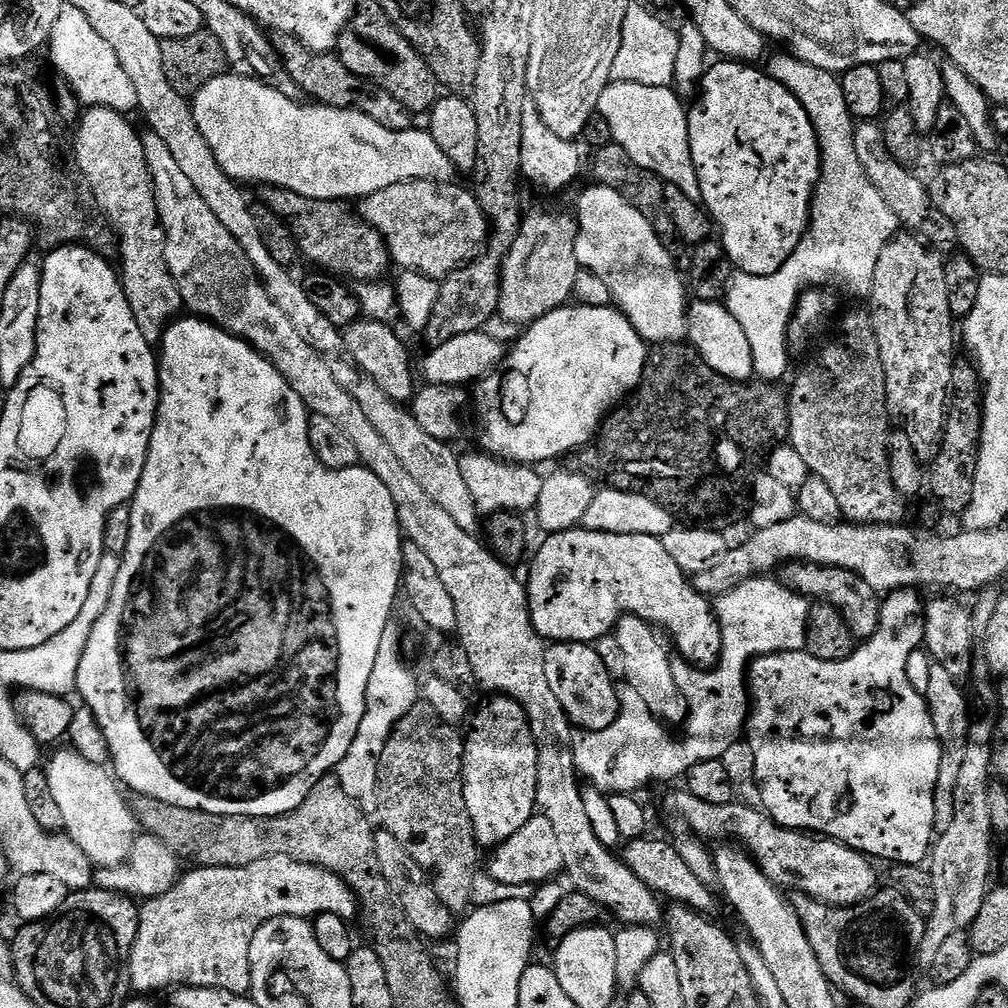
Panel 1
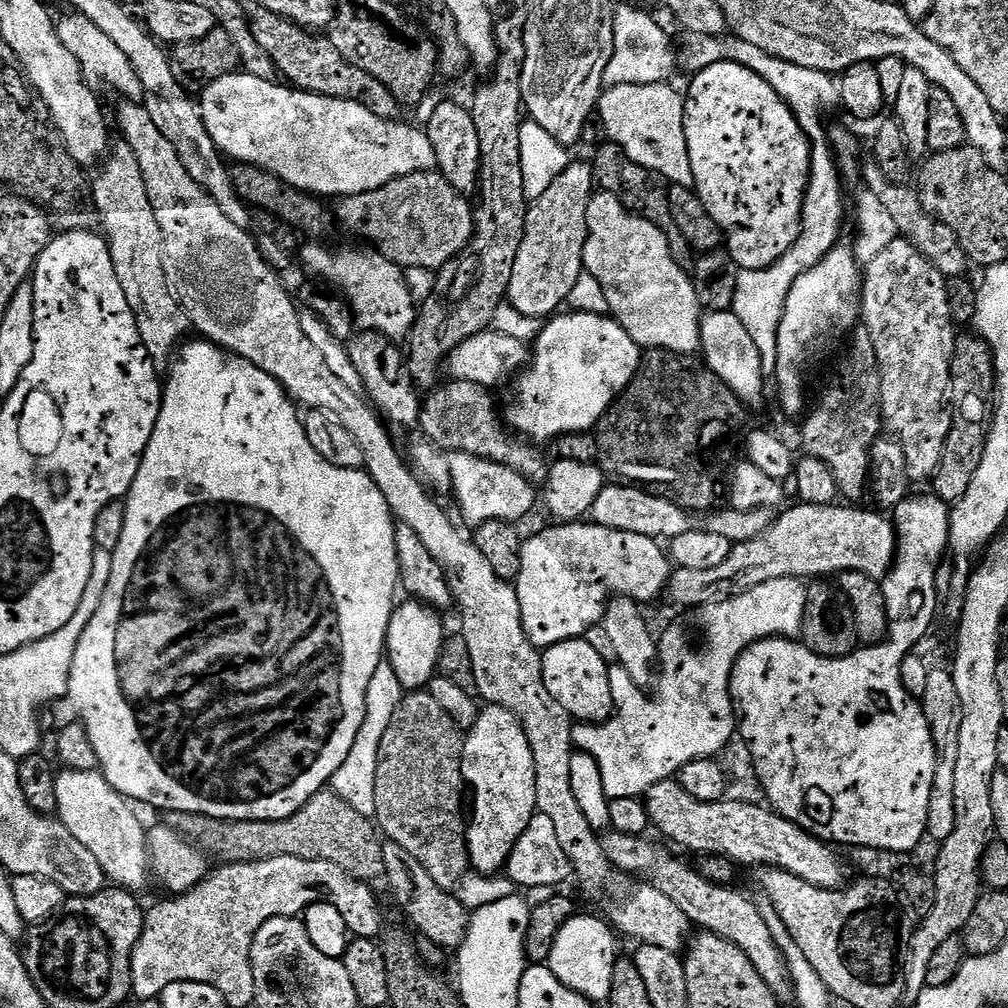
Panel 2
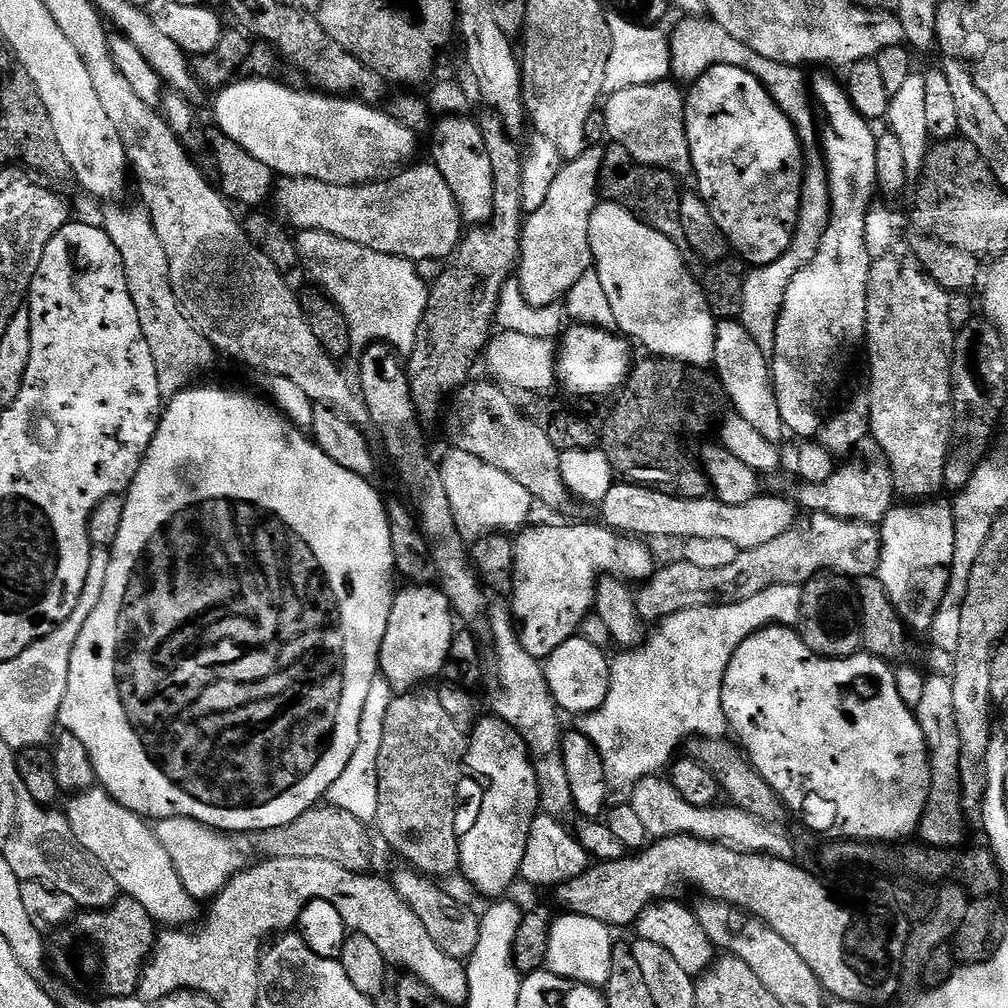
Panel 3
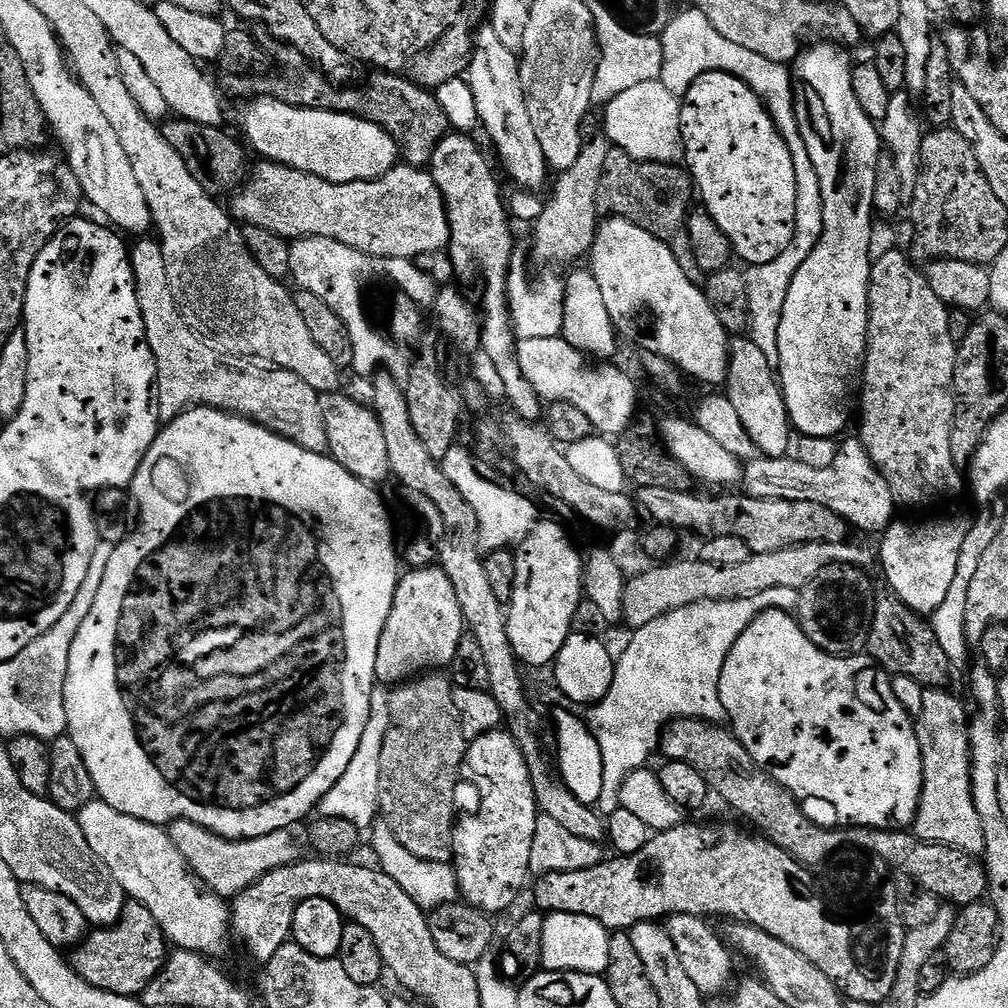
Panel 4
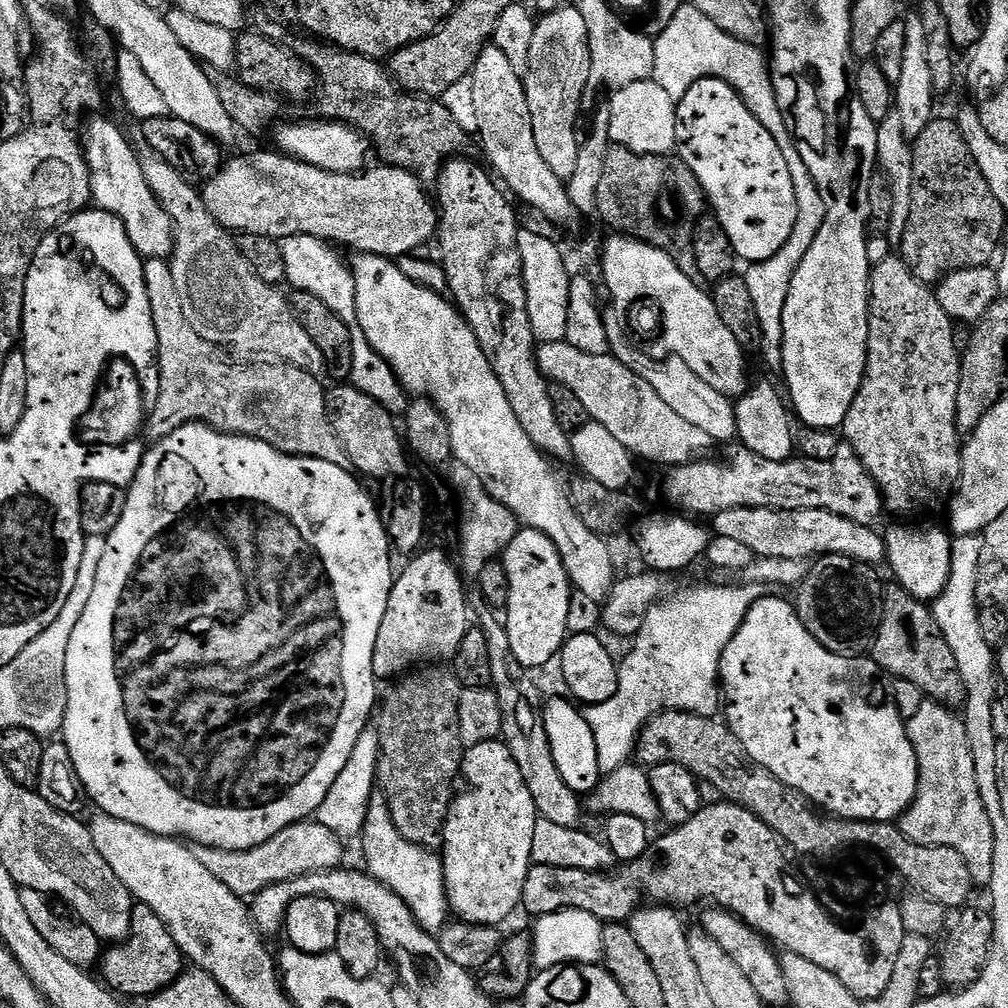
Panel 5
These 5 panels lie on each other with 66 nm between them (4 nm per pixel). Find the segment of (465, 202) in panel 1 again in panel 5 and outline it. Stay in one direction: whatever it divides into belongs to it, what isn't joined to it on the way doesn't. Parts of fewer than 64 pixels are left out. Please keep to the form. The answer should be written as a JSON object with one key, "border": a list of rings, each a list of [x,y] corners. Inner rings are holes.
{"border":[[[279,150],[272,152],[248,152],[245,156],[236,156],[227,161],[221,167],[220,172],[214,178],[210,178],[203,185],[202,195],[206,202],[206,210],[224,228],[233,234],[258,234],[259,236],[269,236],[272,240],[285,240],[287,236],[316,236],[319,240],[331,242],[333,245],[349,244],[356,254],[365,256],[387,256],[389,258],[404,258],[414,250],[416,246],[422,246],[433,239],[438,232],[438,208],[434,203],[433,197],[424,193],[425,185],[417,176],[411,176],[406,170],[393,168],[391,166],[379,166],[380,168],[369,167],[367,170],[359,172],[327,172],[318,166],[310,166],[306,162],[296,160],[293,156],[285,156]]]}

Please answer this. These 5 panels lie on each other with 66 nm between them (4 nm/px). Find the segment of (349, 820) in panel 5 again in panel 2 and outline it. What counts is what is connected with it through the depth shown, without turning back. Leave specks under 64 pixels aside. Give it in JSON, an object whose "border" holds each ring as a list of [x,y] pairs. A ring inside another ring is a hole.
{"border":[[[382,662],[378,670],[374,670],[374,678],[368,680],[366,690],[366,714],[362,722],[362,730],[358,730],[358,738],[354,738],[354,746],[350,746],[350,754],[346,754],[346,762],[338,766],[338,774],[334,774],[330,785],[331,791],[342,798],[342,802],[350,802],[358,814],[369,818],[375,817],[374,806],[374,774],[378,774],[378,750],[382,746],[382,734],[386,734],[386,726],[394,718],[400,701],[404,699],[406,690],[398,682],[398,674],[388,663]]]}

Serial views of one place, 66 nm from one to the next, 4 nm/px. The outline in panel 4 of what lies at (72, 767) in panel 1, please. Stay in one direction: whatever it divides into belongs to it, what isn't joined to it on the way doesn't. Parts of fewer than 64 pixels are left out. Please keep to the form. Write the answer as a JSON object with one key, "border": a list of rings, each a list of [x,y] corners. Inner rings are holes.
{"border":[[[99,798],[90,801],[78,813],[78,819],[86,842],[90,842],[90,850],[94,850],[110,874],[114,874],[125,897],[137,900],[154,914],[154,922],[162,926],[169,945],[209,958],[227,954],[228,943],[234,940],[229,901],[202,890],[182,854],[178,854],[178,846],[174,846],[161,825],[130,818],[130,814],[114,810],[114,806]]]}

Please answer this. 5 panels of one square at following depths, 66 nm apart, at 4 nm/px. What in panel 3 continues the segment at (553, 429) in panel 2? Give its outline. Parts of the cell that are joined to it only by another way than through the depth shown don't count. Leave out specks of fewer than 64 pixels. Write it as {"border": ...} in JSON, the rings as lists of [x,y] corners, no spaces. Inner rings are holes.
{"border":[[[569,327],[558,344],[559,383],[565,384],[576,396],[608,396],[612,391],[623,389],[634,364],[633,357],[628,357],[628,347],[627,339],[611,331],[596,327]]]}

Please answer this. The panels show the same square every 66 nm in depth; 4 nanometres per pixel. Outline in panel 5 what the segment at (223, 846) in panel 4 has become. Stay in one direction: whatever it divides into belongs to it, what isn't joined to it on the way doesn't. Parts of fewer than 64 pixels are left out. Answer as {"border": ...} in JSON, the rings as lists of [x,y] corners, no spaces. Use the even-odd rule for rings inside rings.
{"border":[[[315,822],[292,824],[286,830],[274,834],[270,842],[262,842],[262,846],[254,846],[241,852],[227,852],[217,848],[195,849],[198,862],[218,878],[218,882],[230,886],[234,894],[242,898],[251,898],[266,890],[266,886],[274,886],[278,882],[293,880],[315,872],[331,872],[345,863],[345,841],[334,835],[326,826]]]}

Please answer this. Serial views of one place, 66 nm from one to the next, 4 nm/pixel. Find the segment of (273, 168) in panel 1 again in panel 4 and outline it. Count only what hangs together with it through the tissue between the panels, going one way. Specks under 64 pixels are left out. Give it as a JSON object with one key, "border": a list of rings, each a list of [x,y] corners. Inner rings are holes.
{"border":[[[261,94],[245,103],[244,136],[251,151],[257,152],[260,158],[272,160],[275,164],[285,164],[294,170],[302,170],[314,174],[318,178],[326,178],[326,182],[362,182],[376,180],[382,174],[398,164],[398,145],[384,128],[374,122],[362,119],[361,116],[351,116],[345,112],[327,112],[321,108],[299,108],[290,106],[284,100],[275,100],[273,96]]]}

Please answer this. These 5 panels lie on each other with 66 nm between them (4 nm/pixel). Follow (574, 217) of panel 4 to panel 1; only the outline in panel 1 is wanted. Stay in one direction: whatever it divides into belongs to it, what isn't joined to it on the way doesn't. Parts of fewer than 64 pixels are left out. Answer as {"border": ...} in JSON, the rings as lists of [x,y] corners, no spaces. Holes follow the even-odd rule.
{"border":[[[544,212],[541,216],[532,216],[523,221],[520,225],[520,233],[514,238],[514,242],[508,248],[507,254],[502,258],[500,265],[500,305],[498,307],[499,319],[506,322],[514,322],[521,326],[527,326],[534,323],[538,318],[550,314],[555,308],[565,307],[573,299],[574,282],[581,270],[580,263],[576,257],[576,221],[571,215],[568,216],[551,216],[550,213]]]}

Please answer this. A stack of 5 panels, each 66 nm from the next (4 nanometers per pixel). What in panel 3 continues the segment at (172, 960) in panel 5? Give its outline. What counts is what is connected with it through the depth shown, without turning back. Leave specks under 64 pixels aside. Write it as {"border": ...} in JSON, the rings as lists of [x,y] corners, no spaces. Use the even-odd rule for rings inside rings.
{"border":[[[123,894],[117,895],[116,900],[109,906],[109,908],[102,908],[99,910],[84,910],[75,917],[74,922],[69,922],[53,931],[51,933],[50,939],[46,944],[46,956],[50,961],[50,968],[53,968],[66,983],[72,984],[76,980],[76,976],[80,980],[88,980],[92,976],[92,956],[94,959],[100,963],[100,984],[104,987],[103,995],[108,998],[132,998],[136,996],[136,987],[140,984],[140,975],[144,972],[144,965],[148,963],[151,955],[152,949],[156,946],[156,938],[158,935],[158,925],[152,916],[146,910],[146,906],[142,906],[142,902],[134,902],[134,898],[125,896]]]}

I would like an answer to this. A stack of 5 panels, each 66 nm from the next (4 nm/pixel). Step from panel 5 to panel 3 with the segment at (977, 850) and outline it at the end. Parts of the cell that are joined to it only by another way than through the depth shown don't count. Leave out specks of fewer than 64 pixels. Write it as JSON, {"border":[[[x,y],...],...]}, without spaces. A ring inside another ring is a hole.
{"border":[[[929,675],[922,693],[922,702],[914,711],[916,721],[922,726],[922,734],[926,738],[932,779],[932,789],[920,819],[918,836],[929,848],[956,850],[964,840],[966,817],[962,806],[958,770],[958,760],[962,754],[962,738],[958,736],[958,714],[954,710],[954,686],[951,679],[947,675]]]}

